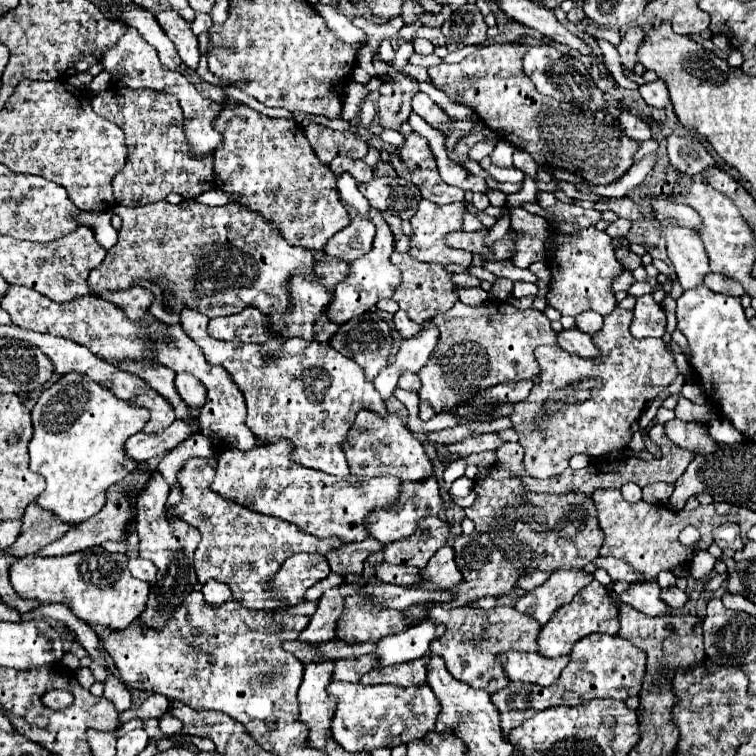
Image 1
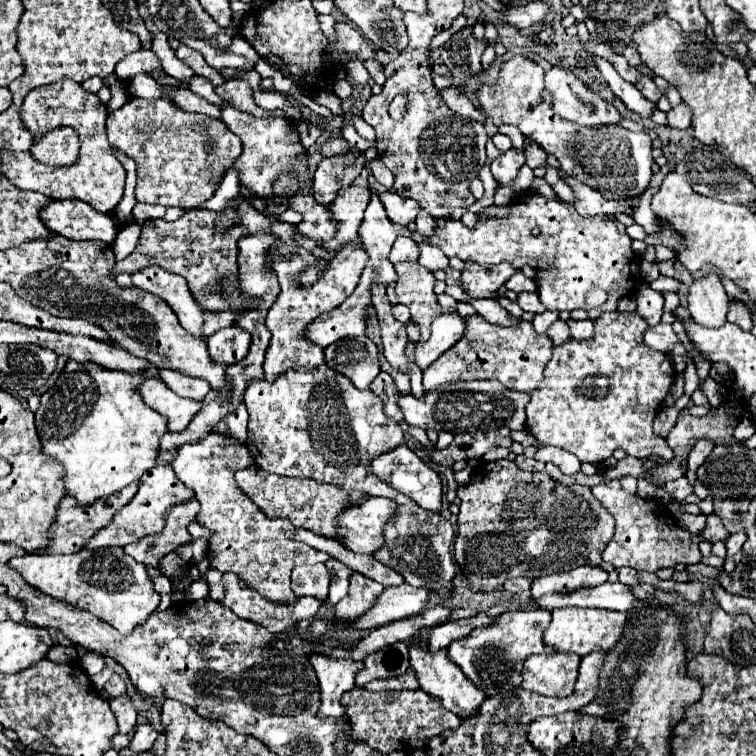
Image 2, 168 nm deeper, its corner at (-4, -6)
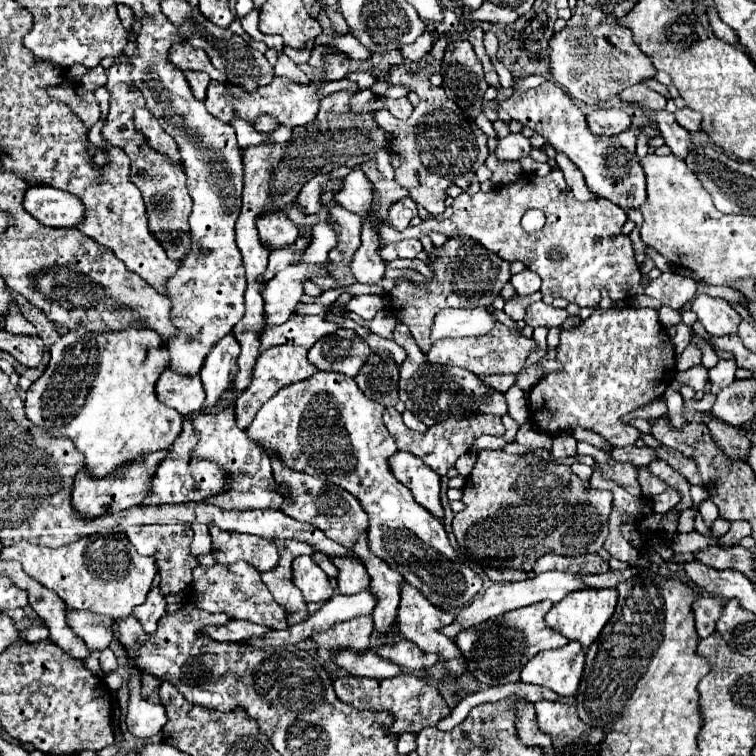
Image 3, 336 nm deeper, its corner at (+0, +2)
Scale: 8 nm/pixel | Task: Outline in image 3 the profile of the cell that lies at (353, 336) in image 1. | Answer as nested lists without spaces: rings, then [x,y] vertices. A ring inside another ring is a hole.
[[[338,328],[334,334],[324,336],[308,350],[308,360],[318,370],[332,370],[346,376],[356,376],[370,358],[368,342],[354,330]]]

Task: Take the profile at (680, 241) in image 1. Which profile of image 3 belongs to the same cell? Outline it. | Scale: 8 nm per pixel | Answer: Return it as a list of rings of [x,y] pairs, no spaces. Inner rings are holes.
[[[698,292],[692,300],[692,312],[698,314],[698,322],[706,328],[706,332],[714,336],[736,334],[740,316],[724,298],[712,298]]]

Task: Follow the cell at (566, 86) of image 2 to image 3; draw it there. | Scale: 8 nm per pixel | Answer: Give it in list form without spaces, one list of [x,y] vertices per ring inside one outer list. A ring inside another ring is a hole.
[[[600,108],[600,110],[590,112],[586,116],[586,122],[588,122],[590,132],[612,136],[630,126],[630,116],[620,108]]]

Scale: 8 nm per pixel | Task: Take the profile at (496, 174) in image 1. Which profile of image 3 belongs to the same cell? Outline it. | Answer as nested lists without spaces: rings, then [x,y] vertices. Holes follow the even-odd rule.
[[[518,132],[518,134],[508,134],[506,138],[500,140],[498,148],[496,148],[496,158],[500,162],[512,162],[512,160],[520,160],[524,156],[530,154],[530,140]]]

